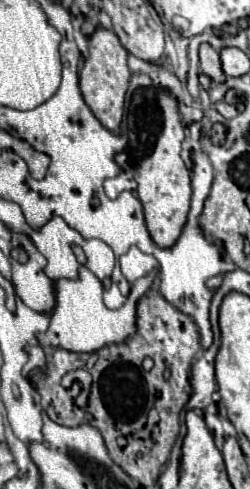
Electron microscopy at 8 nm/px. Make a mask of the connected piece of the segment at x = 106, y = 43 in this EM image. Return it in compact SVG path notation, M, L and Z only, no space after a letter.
M97 28L97 32L89 38L89 58L83 64L79 84L83 98L91 108L91 112L95 114L95 118L99 118L99 122L113 134L119 134L121 128L129 80L131 80L131 70L127 66L127 50L121 46L117 34L105 28Z

